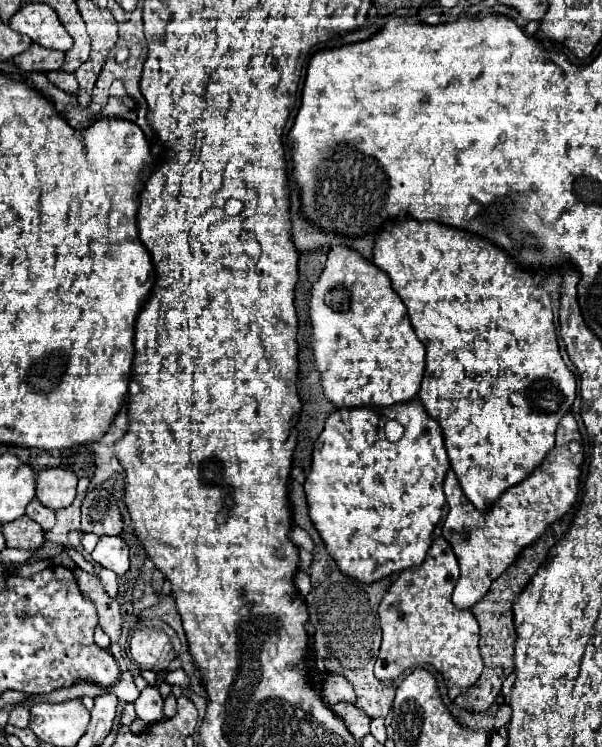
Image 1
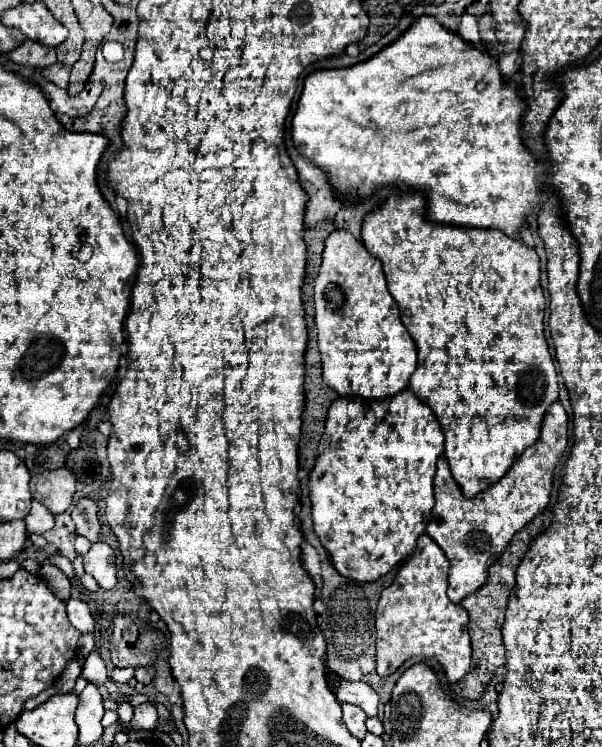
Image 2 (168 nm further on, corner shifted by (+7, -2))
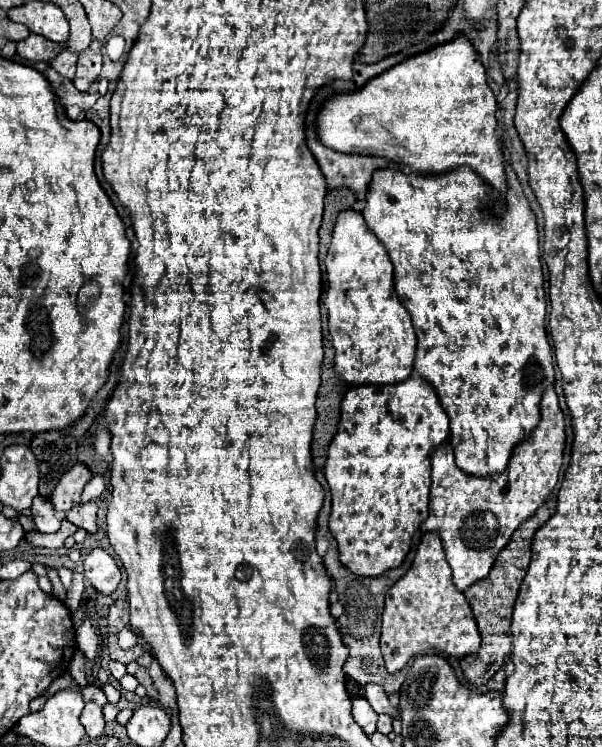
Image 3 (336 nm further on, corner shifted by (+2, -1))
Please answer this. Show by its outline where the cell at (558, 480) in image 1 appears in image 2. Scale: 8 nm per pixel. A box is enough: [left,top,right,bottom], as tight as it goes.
[426,402,568,604]

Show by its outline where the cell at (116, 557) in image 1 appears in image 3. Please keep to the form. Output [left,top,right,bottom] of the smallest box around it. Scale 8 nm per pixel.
[83,549,121,595]

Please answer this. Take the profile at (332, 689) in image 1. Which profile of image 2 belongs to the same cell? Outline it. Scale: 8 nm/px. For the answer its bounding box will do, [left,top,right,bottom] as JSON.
[336,680,378,716]

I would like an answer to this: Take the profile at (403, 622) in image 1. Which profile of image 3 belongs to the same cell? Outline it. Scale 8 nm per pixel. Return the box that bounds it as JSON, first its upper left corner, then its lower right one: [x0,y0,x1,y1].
[381,533,481,673]

